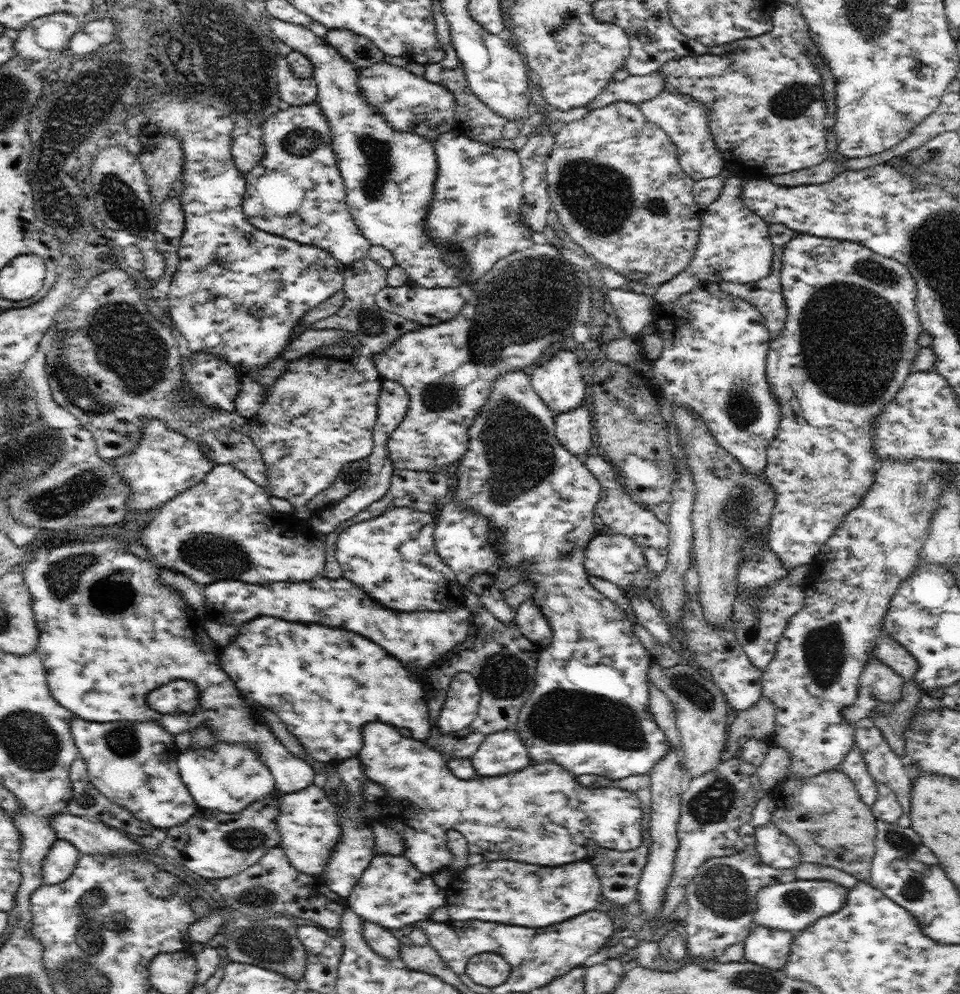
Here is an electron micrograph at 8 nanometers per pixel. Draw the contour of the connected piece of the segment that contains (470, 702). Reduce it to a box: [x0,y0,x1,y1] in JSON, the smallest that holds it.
[430,672,481,734]

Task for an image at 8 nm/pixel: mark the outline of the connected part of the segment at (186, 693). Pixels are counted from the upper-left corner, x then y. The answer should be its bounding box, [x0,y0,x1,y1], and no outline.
[148,678,200,714]

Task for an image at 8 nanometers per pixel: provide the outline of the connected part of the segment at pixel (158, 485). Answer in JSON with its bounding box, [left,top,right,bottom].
[110,419,216,514]

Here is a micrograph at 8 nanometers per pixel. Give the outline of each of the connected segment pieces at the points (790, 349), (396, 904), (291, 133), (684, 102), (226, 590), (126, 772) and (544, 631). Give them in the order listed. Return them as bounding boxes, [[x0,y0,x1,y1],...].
[[765,233,923,570],[347,854,447,929],[243,101,371,264],[638,91,725,182],[205,577,471,670],[70,717,198,830],[516,598,552,648]]

